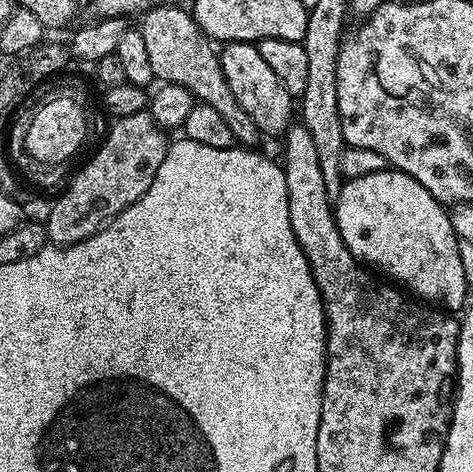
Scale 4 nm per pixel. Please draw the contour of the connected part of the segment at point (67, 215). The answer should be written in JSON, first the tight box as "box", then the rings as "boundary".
{"box":[45,111,168,245],"boundary":[[[146,111],[118,117],[112,124],[95,157],[72,178],[67,193],[47,212],[45,227],[52,245],[76,244],[111,223],[149,190],[157,166],[165,158],[168,137],[163,137],[164,129]]]}

